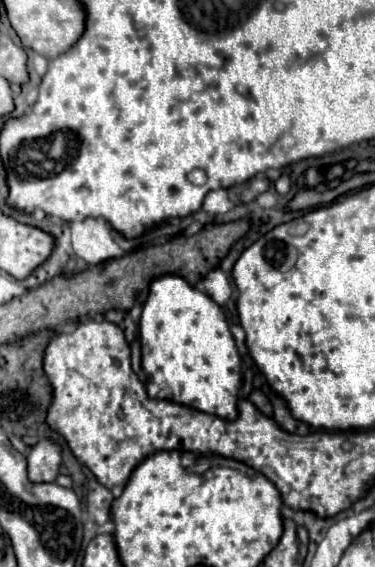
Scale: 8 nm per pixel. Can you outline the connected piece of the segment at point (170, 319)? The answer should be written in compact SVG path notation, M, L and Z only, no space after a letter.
M161 276L151 282L149 296L143 306L139 320L139 342L141 342L141 366L147 376L147 394L151 398L171 400L199 412L215 414L223 420L235 420L237 416L237 394L241 388L241 358L235 340L229 332L223 310L205 292L189 286L181 276Z

